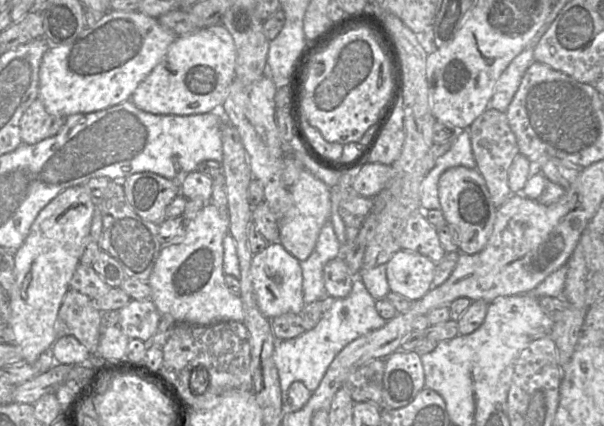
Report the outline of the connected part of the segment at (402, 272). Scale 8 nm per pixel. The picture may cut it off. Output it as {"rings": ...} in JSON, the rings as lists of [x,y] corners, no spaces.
{"rings":[[[398,250],[386,263],[390,291],[412,301],[421,299],[431,289],[435,266],[421,254]]]}

